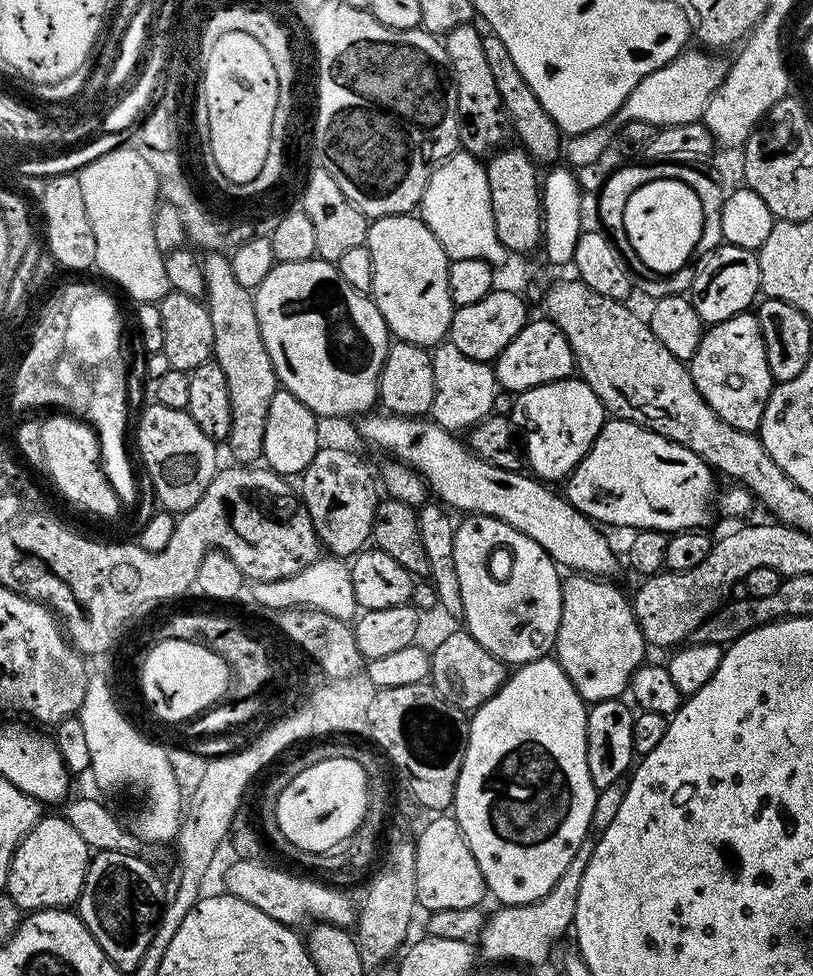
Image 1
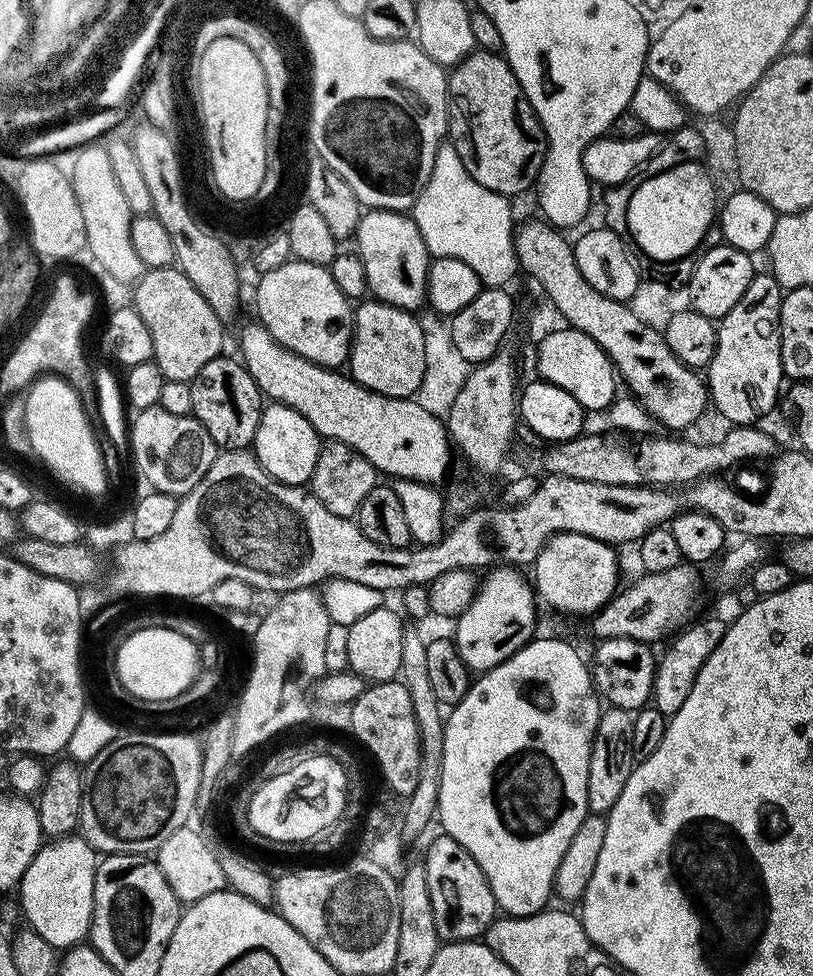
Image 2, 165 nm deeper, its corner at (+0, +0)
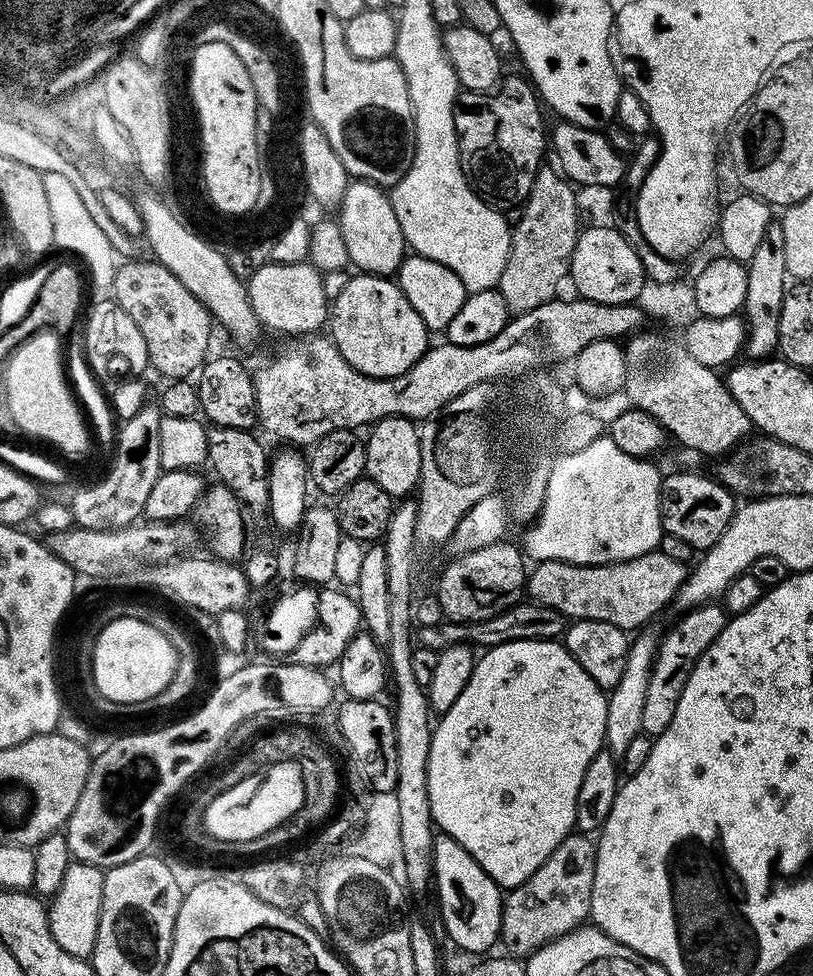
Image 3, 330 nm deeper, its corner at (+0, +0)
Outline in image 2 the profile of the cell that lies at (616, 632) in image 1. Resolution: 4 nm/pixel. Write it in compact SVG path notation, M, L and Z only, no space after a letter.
M556 533L544 543L534 565L534 591L537 597L552 607L549 609L560 614L581 612L585 618L595 616L600 609L606 607L622 584L620 560L616 552L613 545L604 544L589 535Z

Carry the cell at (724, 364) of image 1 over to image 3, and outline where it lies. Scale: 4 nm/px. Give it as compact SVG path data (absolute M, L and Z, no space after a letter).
M780 222L768 225L766 234L762 234L762 242L758 242L758 250L746 261L748 277L746 278L746 302L742 309L746 321L748 338L746 352L753 361L759 362L771 357L778 349L778 314L782 310L782 298L790 284L788 267L786 266L786 237Z

